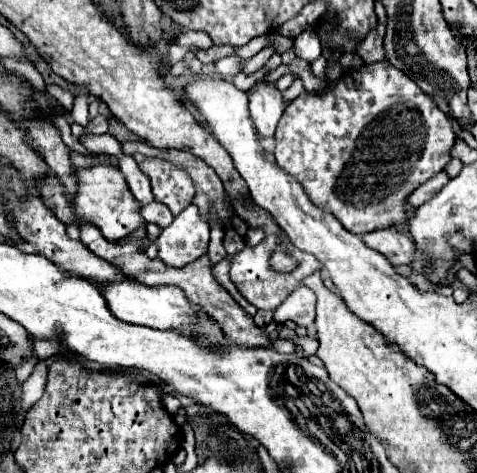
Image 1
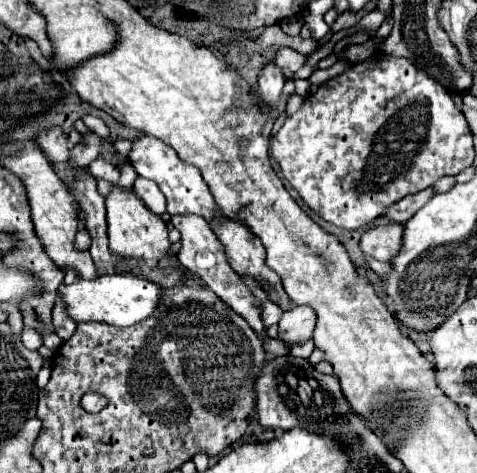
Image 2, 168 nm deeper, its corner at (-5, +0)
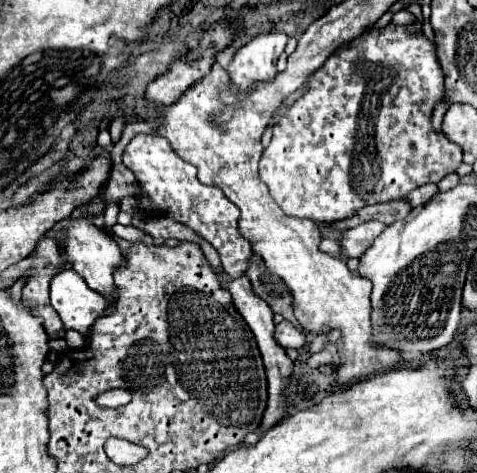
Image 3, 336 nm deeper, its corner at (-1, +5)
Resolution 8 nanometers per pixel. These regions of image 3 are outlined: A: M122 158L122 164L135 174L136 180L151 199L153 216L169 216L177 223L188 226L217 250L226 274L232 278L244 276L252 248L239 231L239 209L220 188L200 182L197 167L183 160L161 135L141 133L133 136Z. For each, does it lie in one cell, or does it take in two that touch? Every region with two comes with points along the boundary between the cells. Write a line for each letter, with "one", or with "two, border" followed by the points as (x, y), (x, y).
A: one

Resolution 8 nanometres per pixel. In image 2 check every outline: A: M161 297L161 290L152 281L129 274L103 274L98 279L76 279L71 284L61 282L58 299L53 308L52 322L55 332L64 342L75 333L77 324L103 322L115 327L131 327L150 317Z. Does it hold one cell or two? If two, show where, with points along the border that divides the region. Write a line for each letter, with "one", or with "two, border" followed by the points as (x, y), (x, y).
A: two, border (58, 296), (60, 297), (63, 310), (76, 324)

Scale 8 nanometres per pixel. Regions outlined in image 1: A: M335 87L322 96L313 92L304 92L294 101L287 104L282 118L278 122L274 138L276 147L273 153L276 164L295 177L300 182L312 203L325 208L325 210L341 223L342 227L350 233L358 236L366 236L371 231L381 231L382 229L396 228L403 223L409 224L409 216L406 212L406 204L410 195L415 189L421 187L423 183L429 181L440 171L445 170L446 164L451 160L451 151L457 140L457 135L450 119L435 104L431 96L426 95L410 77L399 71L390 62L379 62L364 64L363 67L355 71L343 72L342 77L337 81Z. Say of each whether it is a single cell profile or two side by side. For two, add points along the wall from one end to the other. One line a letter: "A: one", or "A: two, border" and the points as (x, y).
A: one

